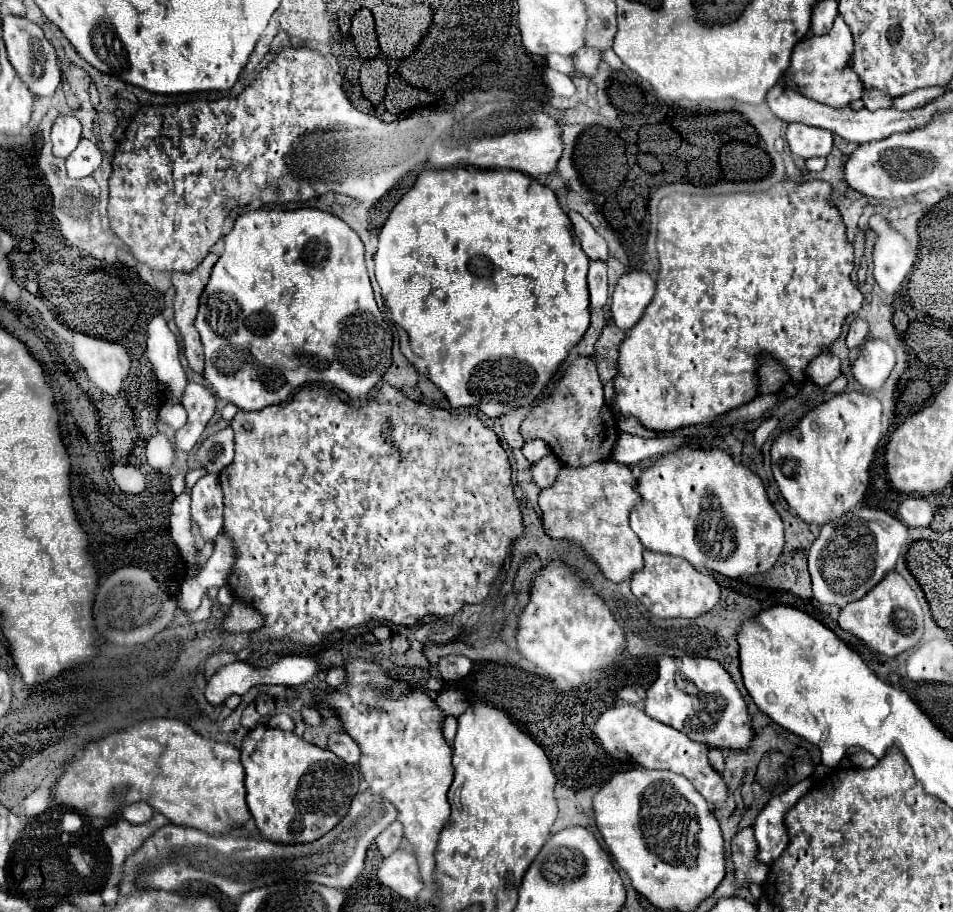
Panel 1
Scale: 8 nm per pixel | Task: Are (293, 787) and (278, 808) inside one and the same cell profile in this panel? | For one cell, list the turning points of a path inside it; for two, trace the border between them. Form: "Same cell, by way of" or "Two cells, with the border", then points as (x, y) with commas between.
Same cell, by way of (282, 798)

